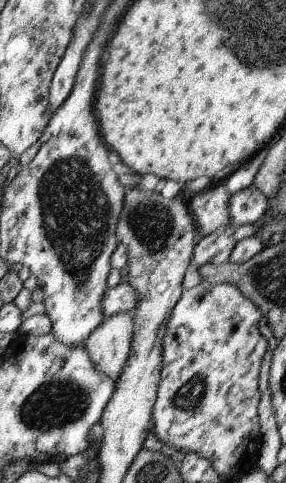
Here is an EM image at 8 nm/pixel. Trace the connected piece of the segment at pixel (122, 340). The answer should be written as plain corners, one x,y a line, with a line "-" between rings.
123,312
108,317
87,343
95,365
119,381
133,354
135,334
133,313

